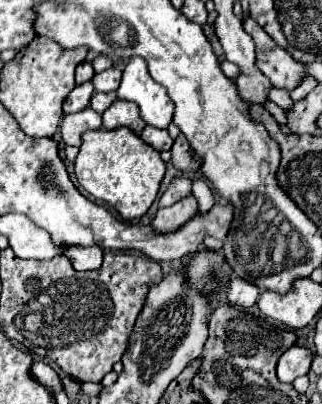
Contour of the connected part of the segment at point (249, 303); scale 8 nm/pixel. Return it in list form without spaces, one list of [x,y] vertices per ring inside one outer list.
[[[233,279],[231,285],[229,285],[229,293],[227,293],[231,305],[237,305],[237,307],[253,307],[257,297],[259,297],[259,287],[245,281],[245,279]]]

